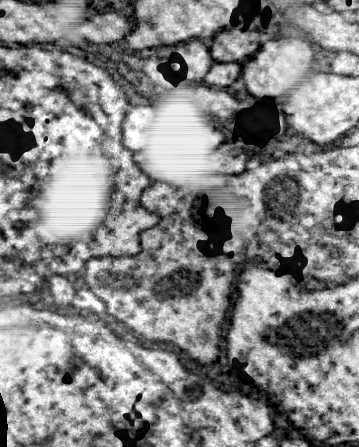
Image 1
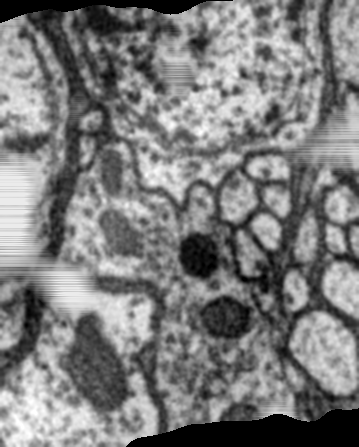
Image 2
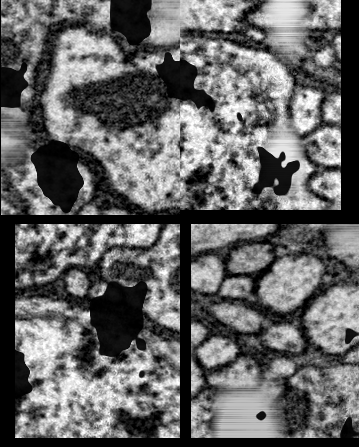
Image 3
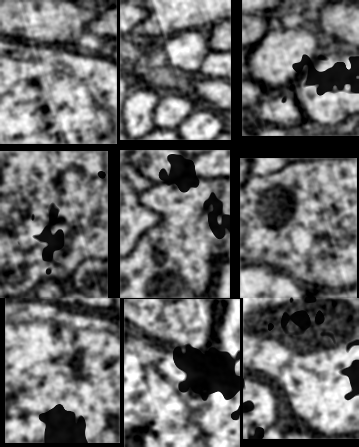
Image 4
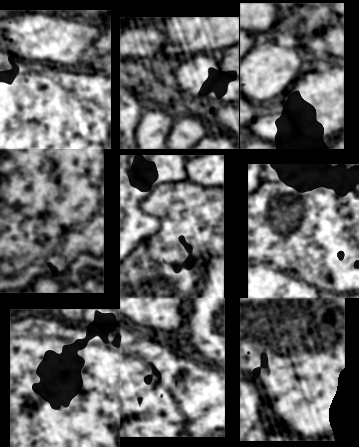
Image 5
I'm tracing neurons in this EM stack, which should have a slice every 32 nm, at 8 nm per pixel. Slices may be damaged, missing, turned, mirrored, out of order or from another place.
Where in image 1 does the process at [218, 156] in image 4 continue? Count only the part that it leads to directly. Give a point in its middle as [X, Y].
[228, 160]

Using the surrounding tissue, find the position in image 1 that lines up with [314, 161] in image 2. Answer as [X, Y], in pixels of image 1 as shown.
[143, 80]

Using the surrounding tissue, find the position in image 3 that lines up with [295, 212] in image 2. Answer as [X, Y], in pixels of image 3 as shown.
[201, 322]

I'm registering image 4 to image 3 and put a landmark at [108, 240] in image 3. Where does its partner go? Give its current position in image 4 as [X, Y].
[80, 251]

